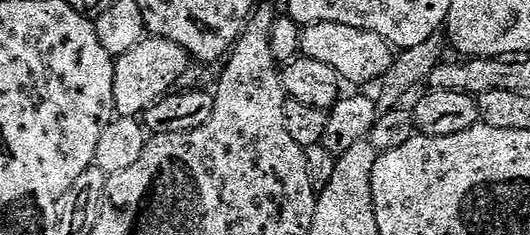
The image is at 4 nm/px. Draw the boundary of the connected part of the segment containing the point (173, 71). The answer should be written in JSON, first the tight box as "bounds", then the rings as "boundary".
{"bounds":[114,36,192,116],"boundary":[[[148,36],[141,40],[132,50],[120,55],[124,62],[117,57],[114,98],[116,109],[121,115],[136,116],[147,111],[150,106],[160,101],[169,93],[176,82],[185,78],[190,70],[192,60],[189,54],[177,42],[169,38]]]}

